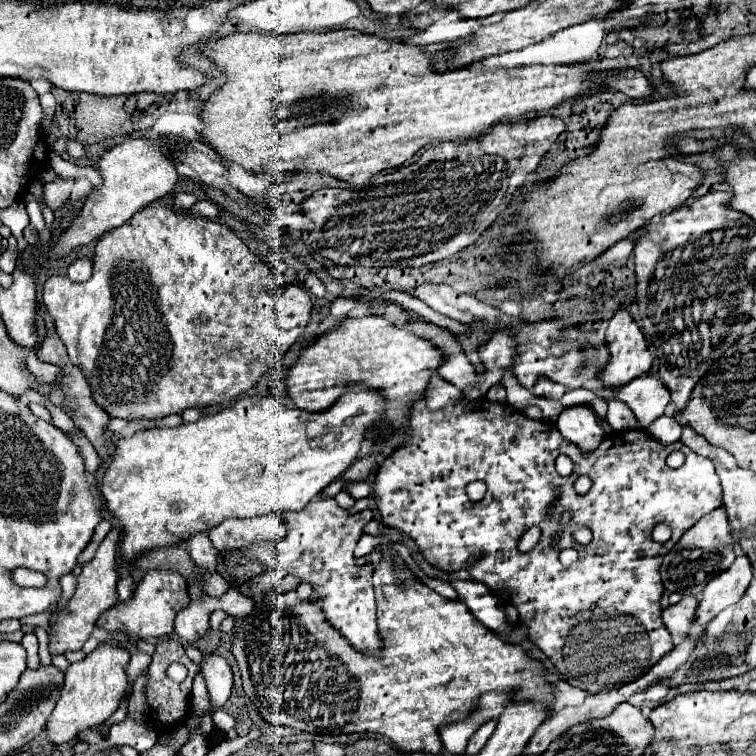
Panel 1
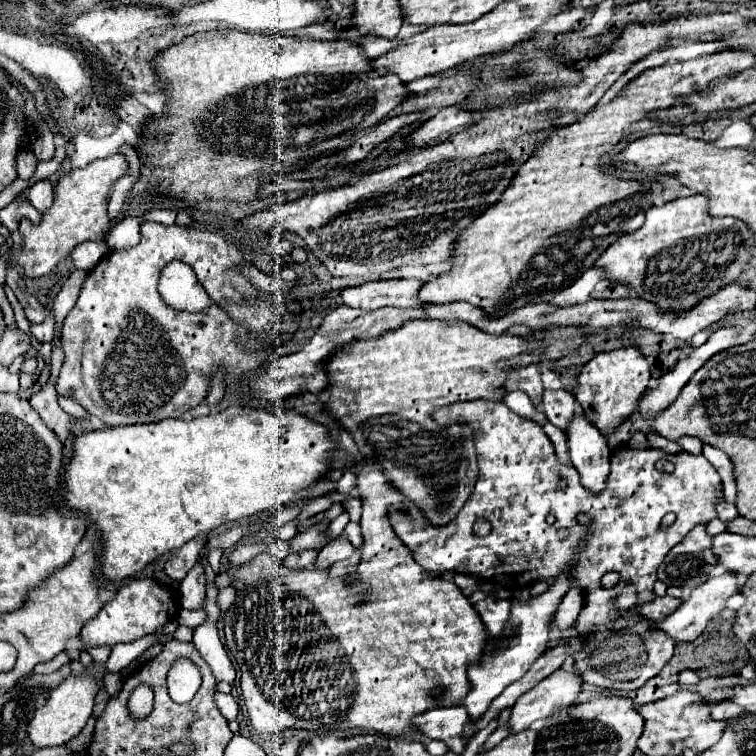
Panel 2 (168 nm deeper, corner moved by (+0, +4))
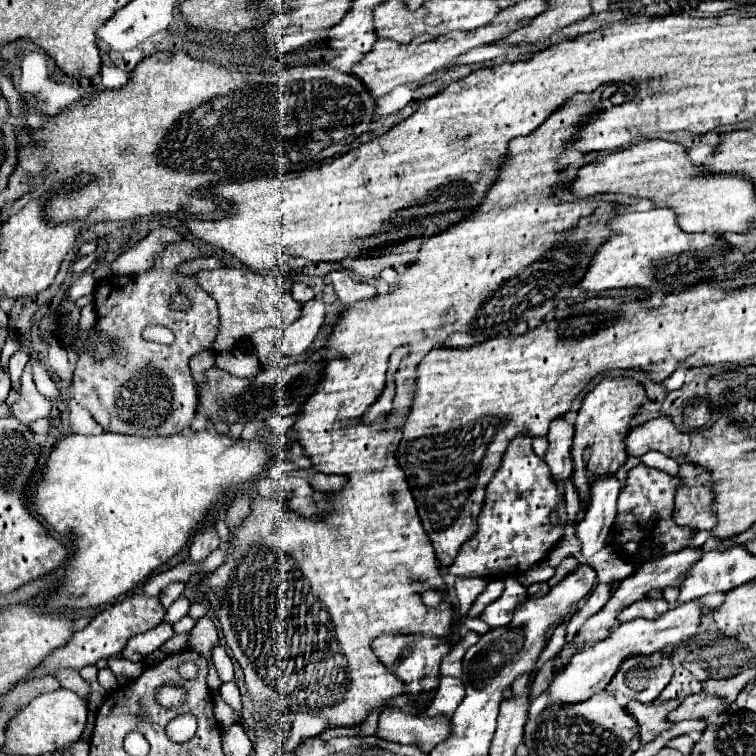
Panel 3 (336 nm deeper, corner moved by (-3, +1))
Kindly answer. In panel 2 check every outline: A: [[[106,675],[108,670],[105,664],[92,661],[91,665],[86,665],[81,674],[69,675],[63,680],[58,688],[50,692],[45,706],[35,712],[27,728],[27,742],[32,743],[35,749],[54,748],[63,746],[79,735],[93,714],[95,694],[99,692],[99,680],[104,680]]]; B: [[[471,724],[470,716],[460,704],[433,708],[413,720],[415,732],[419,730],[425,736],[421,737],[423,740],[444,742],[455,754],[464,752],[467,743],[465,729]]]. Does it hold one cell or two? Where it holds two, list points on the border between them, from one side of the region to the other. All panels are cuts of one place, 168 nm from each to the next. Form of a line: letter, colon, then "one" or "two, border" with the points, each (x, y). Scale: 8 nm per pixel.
A: one
B: one

